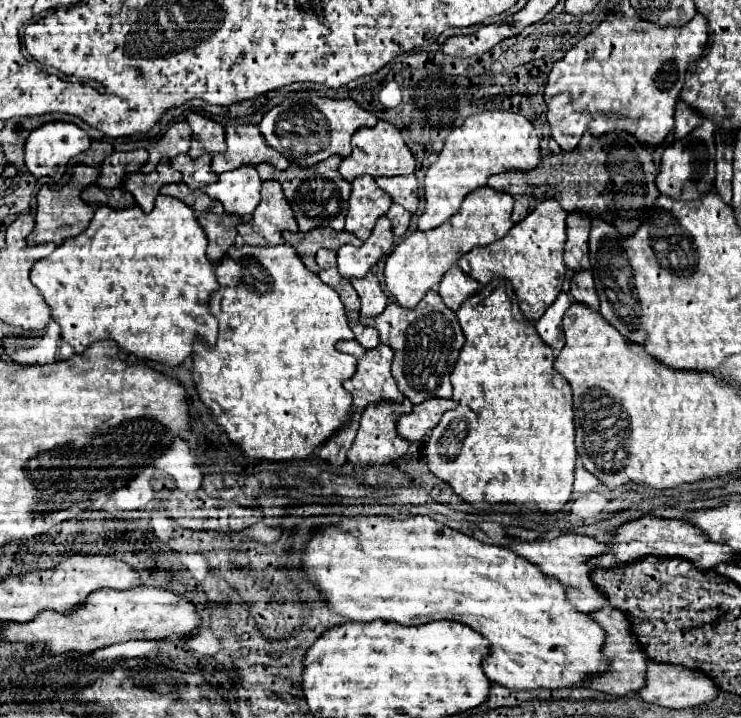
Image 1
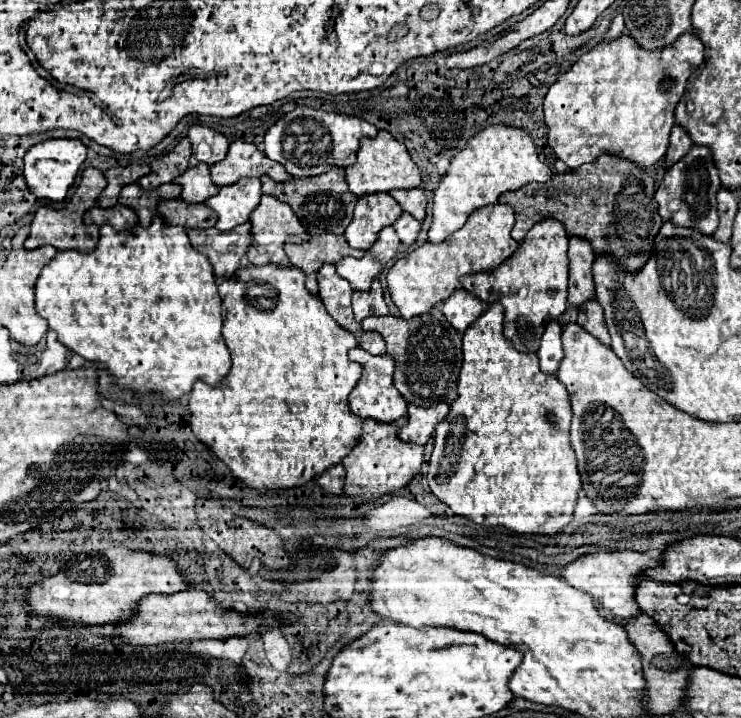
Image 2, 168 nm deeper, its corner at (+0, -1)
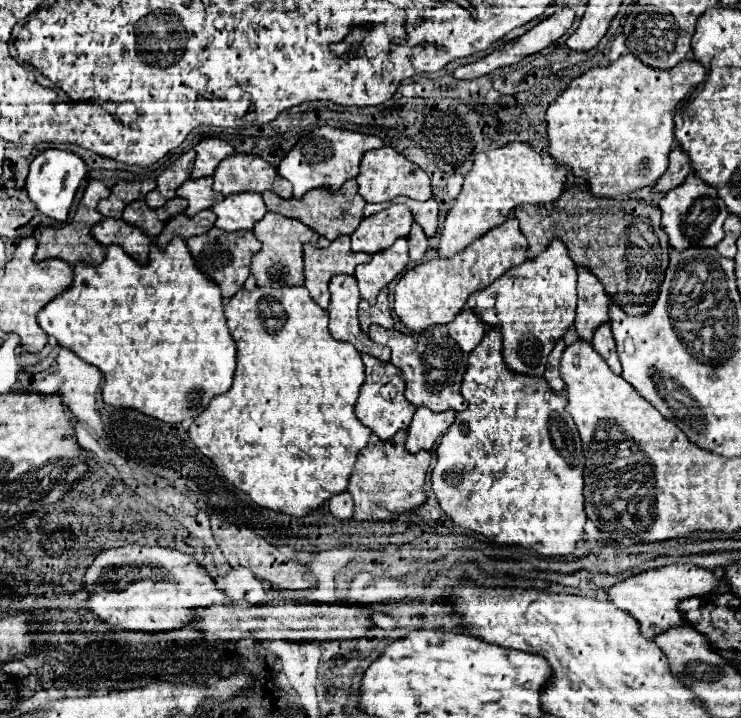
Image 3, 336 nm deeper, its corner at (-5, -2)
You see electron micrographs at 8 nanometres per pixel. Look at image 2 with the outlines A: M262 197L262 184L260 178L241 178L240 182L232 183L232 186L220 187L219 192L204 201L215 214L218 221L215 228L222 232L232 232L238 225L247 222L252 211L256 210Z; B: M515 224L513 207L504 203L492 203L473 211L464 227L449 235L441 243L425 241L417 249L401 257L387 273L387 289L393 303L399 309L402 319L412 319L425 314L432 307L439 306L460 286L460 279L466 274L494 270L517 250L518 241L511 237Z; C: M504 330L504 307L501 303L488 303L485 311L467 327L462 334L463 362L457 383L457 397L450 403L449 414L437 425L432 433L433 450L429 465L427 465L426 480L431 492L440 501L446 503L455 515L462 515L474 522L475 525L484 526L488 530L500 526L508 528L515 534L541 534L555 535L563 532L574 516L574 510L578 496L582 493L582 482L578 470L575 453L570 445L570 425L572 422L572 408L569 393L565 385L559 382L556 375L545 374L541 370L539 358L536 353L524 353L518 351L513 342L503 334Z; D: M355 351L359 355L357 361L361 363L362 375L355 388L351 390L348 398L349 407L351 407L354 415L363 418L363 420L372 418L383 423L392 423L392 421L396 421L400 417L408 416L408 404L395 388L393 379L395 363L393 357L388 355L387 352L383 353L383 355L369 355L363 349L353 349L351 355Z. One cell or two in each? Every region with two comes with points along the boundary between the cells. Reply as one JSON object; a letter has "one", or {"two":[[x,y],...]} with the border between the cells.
{"A":"one","B":"one","C":"one","D":"one"}

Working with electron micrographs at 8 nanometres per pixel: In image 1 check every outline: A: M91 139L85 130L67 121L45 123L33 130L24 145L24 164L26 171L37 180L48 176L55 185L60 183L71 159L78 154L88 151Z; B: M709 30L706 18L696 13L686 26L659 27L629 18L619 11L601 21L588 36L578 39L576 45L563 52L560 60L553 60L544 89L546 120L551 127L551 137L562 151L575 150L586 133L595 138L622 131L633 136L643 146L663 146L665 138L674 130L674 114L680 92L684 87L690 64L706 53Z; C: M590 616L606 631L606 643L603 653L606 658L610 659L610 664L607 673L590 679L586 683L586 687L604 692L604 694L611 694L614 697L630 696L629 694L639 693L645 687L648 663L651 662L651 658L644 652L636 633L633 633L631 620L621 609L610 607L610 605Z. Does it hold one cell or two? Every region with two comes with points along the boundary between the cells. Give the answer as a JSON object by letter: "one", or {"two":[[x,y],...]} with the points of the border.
{"A":"one","B":"one","C":"one"}

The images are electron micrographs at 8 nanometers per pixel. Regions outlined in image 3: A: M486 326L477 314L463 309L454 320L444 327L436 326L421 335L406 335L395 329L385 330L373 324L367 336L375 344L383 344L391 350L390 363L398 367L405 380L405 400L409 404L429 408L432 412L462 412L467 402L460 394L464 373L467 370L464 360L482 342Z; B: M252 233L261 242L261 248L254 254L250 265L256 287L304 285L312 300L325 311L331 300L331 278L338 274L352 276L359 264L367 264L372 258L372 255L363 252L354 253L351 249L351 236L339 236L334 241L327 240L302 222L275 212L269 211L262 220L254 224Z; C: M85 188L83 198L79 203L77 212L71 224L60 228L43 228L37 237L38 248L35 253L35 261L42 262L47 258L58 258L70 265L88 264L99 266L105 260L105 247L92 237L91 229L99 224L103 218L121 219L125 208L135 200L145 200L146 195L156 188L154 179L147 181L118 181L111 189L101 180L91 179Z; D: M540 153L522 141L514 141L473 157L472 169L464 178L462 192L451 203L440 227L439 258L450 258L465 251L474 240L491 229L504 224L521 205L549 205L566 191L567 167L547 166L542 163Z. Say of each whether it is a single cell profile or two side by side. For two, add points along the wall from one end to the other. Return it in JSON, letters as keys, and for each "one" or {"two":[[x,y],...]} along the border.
{"A":{"two":[[444,327],[443,329],[453,339],[459,349],[467,355]]},"B":{"two":[[332,241],[328,247],[316,247],[309,243],[302,247],[303,284]]},"C":{"two":[[111,189],[95,207],[103,217]]},"D":"one"}

